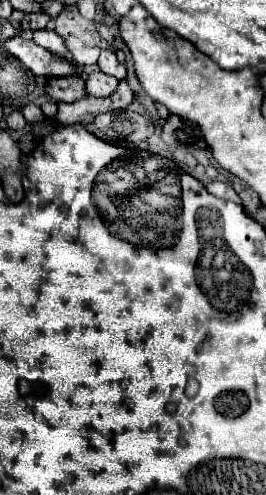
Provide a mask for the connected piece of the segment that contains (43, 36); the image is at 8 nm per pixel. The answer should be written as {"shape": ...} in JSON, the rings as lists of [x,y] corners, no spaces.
{"shape":[[[52,28],[34,30],[34,42],[38,42],[40,46],[44,46],[46,50],[52,50],[54,54],[58,54],[58,56],[66,56],[66,58],[70,60],[68,52],[66,52],[66,48],[64,48],[62,36],[58,36],[58,34],[56,34]]]}

